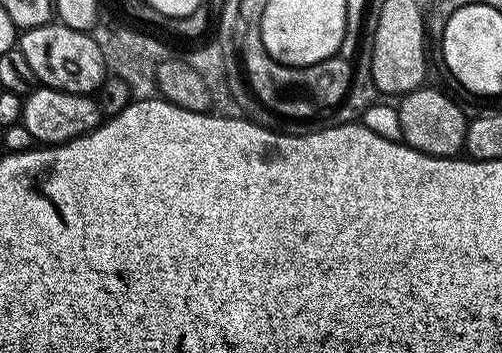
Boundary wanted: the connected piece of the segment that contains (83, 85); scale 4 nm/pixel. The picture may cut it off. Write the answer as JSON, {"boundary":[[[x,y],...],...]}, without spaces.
{"boundary":[[[59,23],[39,25],[23,30],[18,37],[18,47],[30,63],[37,82],[67,93],[92,95],[106,80],[106,68],[102,52],[91,32],[74,31]]]}

